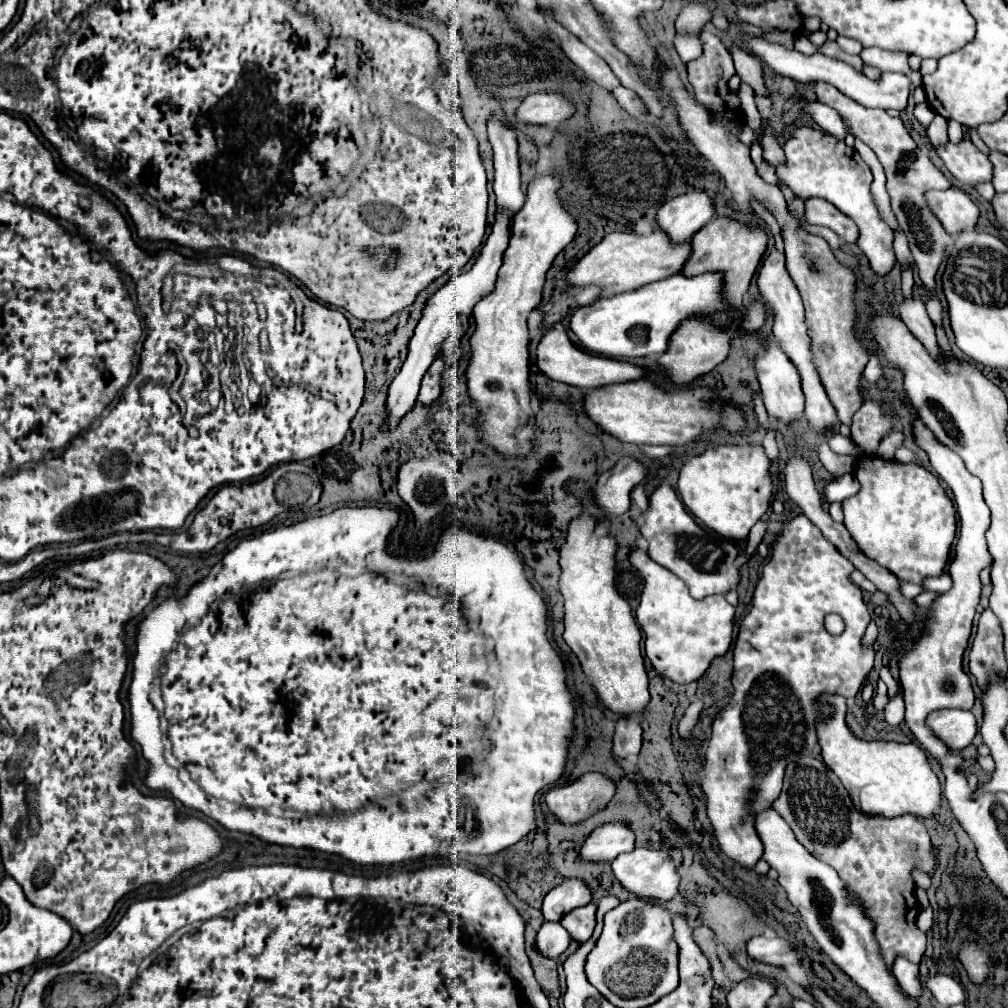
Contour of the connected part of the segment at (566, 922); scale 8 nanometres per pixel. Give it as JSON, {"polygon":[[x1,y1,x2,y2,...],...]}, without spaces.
{"polygon":[[588,903,584,907,570,911,568,915,562,917,560,923,568,929,570,937,576,939,578,943,588,941,596,927,596,903]]}

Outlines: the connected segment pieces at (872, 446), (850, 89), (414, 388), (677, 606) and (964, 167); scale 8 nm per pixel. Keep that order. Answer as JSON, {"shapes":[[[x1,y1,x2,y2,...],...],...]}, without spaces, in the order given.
{"shapes":[[[864,401,852,421,852,439,864,449,866,455,876,455,878,445,886,433,892,431,894,417,882,411,878,401]],[[746,35,746,41,742,43,750,53,754,53,756,57,760,57,760,61,764,61,766,65,770,65,778,75,790,77,798,83,818,83,818,81,826,81,836,85,844,95,852,97,854,101,858,101,864,107,876,107,876,109,896,109,898,113,906,111,908,105,908,95,910,95,910,79,906,75,900,73,882,73,880,79,868,79,864,73,860,73,858,69,854,69,852,65,838,61,838,59,830,59,824,55,802,55,798,51,788,51,782,45,772,45,764,39,758,39,756,35]],[[498,209,496,213,496,221,492,225,492,233,488,235,476,263,472,265,472,269,452,281,448,281,444,287,440,287,428,301,426,307,422,311,422,319,418,321,412,339,408,341,408,359,404,361,400,373,394,377,392,385,390,385,390,395,388,395,388,427,396,425,398,419,402,415,408,413,408,409,416,403,418,391,420,391,420,381,424,377,424,373,428,371,428,367,432,365,432,361,440,355,440,347,448,337,456,337,462,339,464,333,468,331,468,319,472,317,474,305,488,295,494,285,496,285,496,273,502,265,502,255,504,249,508,247,508,239,510,239,510,223,512,223,512,215,504,209]],[[634,549,632,567,644,579,642,601,636,609,636,623,644,631,644,651,658,675,674,683,692,683,710,667,712,659,722,657,732,643,736,609,722,597,712,595,702,601,690,597,688,587,662,565,654,563,646,551]],[[966,137,962,139,960,145,956,143,946,143,936,147,938,157,944,161,946,169,964,185,978,185,984,181,992,181,992,163,990,159,980,153,972,141]]]}

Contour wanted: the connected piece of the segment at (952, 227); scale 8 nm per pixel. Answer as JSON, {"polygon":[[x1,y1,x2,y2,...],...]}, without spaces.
{"polygon":[[958,187,928,193,928,203,932,205,932,213,936,213,944,229,952,235,972,231,978,223,978,205]]}

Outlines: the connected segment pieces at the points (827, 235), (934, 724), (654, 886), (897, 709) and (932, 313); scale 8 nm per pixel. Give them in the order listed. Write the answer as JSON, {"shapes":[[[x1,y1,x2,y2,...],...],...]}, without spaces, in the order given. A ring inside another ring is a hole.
{"shapes":[[[805,223,805,229,813,235,818,235,821,236,822,238,824,238,830,248,832,250,836,250,839,248,840,246,840,238,839,236,834,233,832,230,826,228,826,227,821,227,821,226,817,226,817,225,811,225,809,223]],[[942,709,928,717,928,725,936,733,936,737,944,739,952,751,962,751,972,743,978,733,976,717,966,709]],[[636,847,630,853,622,853,612,861,612,869,616,879,622,883,622,887,636,893,638,897,658,897,662,901,668,901,676,895,680,885,680,875,676,873,674,859,668,853,656,851,656,849]],[[892,697,890,703,886,705,886,711,884,711,884,721,892,727,898,727,902,721,904,721,904,701,902,697]],[[927,293,929,300,925,302,926,311,934,325,942,327,942,306,938,300]]]}

